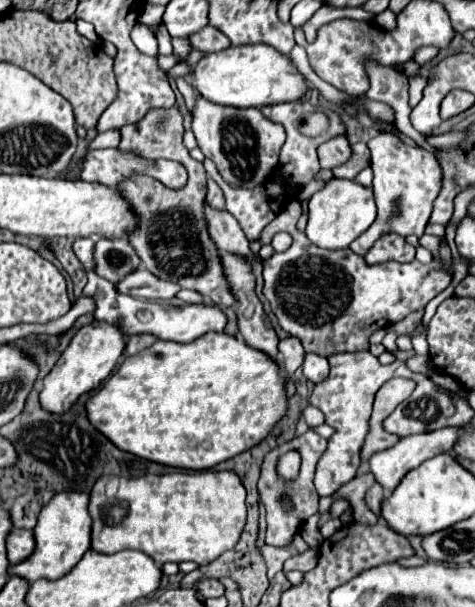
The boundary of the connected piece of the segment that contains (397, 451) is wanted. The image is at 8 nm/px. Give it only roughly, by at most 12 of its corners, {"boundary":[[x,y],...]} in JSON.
{"boundary":[[459,428],[401,438],[371,456],[371,474],[391,494],[421,462],[449,452]]}

